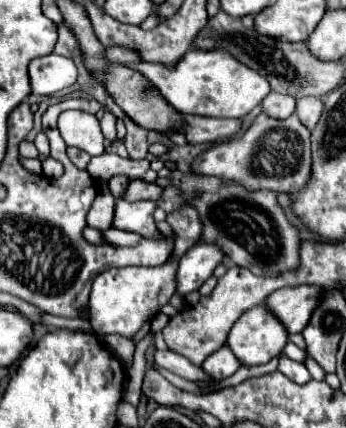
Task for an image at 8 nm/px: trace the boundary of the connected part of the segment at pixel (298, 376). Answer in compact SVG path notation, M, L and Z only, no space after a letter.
M281 357L281 361L279 361L279 371L281 371L285 377L289 377L293 383L297 383L297 385L303 385L303 383L311 381L311 375L309 375L307 367L305 367L303 363L291 361L291 359L287 359L287 357Z

